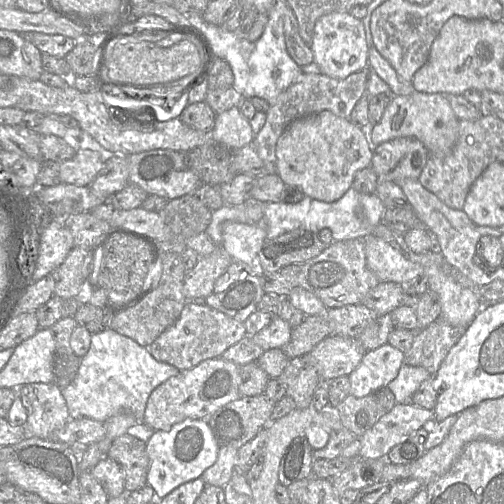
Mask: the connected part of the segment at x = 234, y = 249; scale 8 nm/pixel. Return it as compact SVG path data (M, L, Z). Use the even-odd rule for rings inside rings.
M263 214L262 220L254 224L233 221L225 222L222 228L222 243L220 247L222 247L234 261L255 265L266 238L266 222L264 221Z

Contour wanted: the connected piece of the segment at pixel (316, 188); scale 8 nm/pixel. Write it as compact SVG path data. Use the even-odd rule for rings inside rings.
M326 110L297 119L284 130L276 144L277 174L286 186L295 186L305 196L330 203L350 189L357 171L371 166L372 155L359 127Z

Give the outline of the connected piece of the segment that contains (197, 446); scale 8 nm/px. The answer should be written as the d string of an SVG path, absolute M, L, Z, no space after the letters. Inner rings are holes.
M186 419L167 431L154 431L146 443L146 452L149 458L147 484L154 489L156 500L161 500L178 486L199 478L215 463L219 447L204 419Z

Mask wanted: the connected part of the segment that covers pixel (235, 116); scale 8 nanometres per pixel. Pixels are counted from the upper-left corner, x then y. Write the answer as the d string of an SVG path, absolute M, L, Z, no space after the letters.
M239 106L216 115L213 140L231 150L240 149L254 139L249 120L241 113Z

